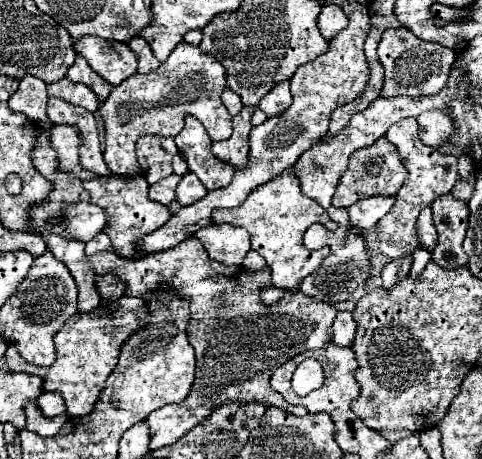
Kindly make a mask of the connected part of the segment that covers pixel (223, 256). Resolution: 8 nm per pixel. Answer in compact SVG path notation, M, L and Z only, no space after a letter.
M209 225L199 229L195 237L203 243L209 257L223 265L241 265L251 249L249 233L233 225Z

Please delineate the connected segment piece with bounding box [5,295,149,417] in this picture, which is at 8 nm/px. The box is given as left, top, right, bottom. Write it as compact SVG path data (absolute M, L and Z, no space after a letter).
M123 297L119 301L113 301L111 305L99 305L91 313L75 313L67 319L67 323L55 333L55 351L57 359L51 367L37 367L27 363L15 345L9 345L5 353L7 369L9 371L23 371L31 375L39 375L45 379L43 389L45 391L59 391L65 399L67 411L71 417L83 417L89 415L101 397L101 391L105 387L105 381L109 373L115 369L119 351L123 343L137 331L143 331L149 319L149 307L139 297Z

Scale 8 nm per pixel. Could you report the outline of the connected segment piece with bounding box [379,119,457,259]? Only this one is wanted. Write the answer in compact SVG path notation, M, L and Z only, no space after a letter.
M403 119L403 121L391 125L391 129L387 131L385 137L395 145L399 159L405 165L405 169L409 171L409 177L397 193L395 209L391 213L387 213L387 217L383 217L383 221L379 221L379 229L381 229L379 241L381 241L383 255L387 255L389 259L401 259L405 255L413 255L421 247L419 233L415 227L417 217L437 197L441 197L453 189L453 185L457 181L457 159L451 155L441 155L439 151L423 145L419 139L419 133L417 133L415 119Z

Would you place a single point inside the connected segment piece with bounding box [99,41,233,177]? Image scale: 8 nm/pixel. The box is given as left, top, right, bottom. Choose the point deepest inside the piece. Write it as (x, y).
(190, 82)

